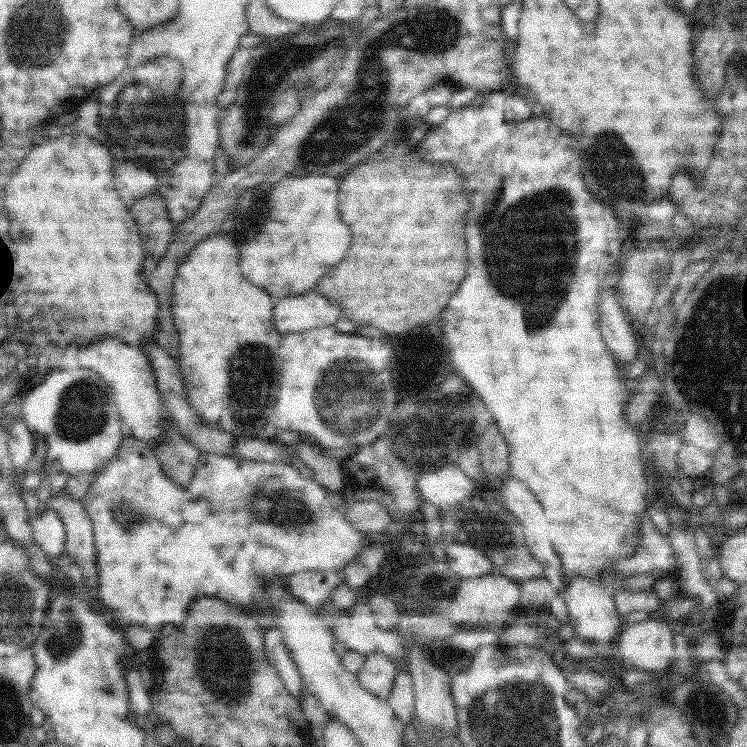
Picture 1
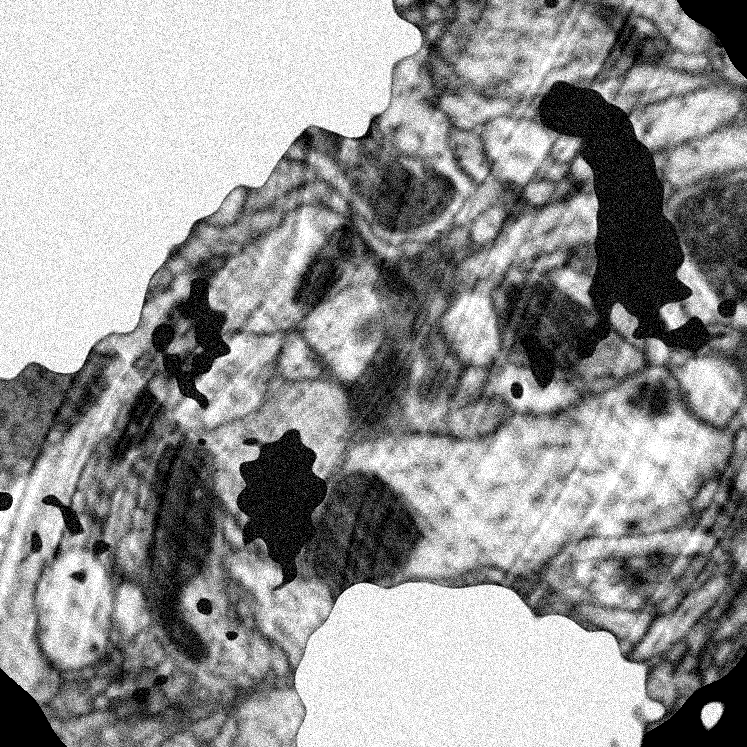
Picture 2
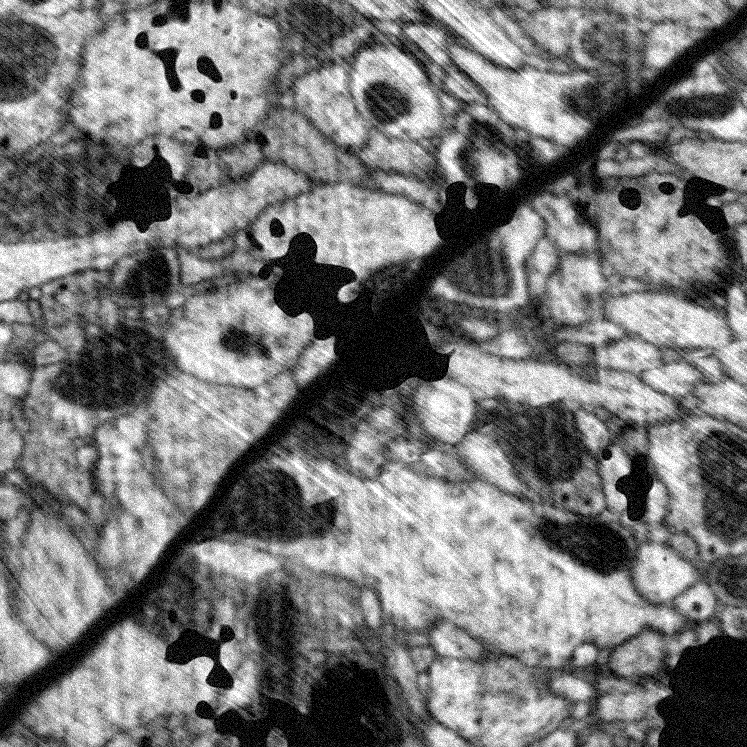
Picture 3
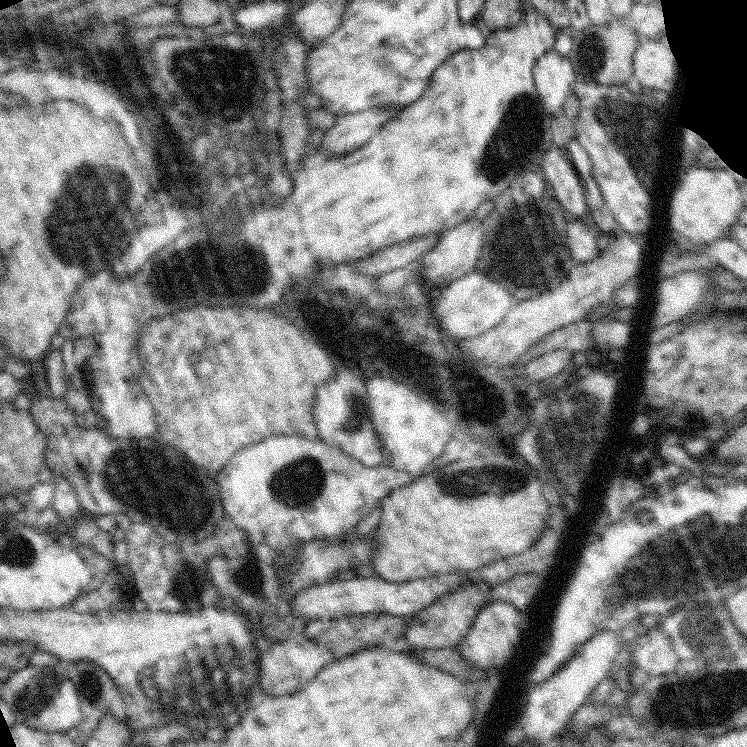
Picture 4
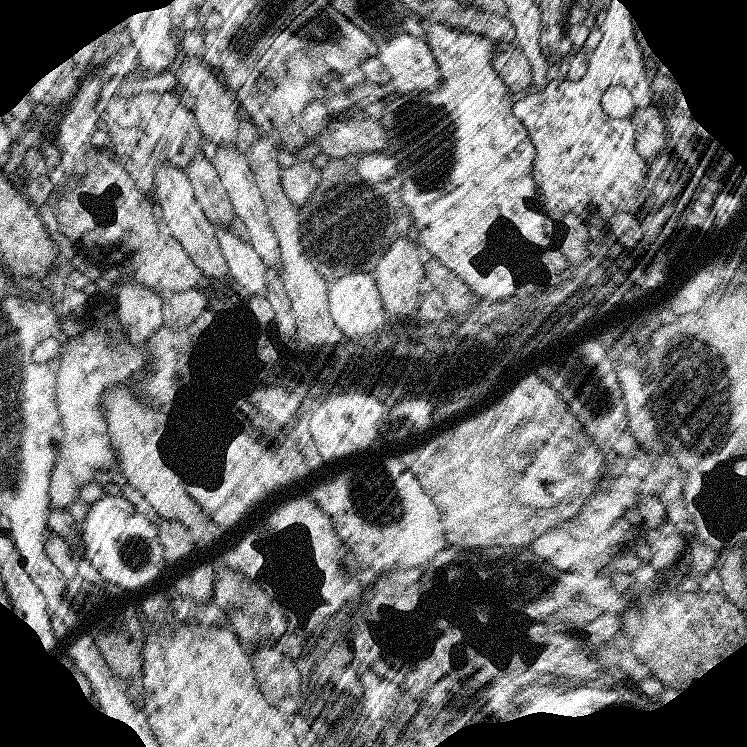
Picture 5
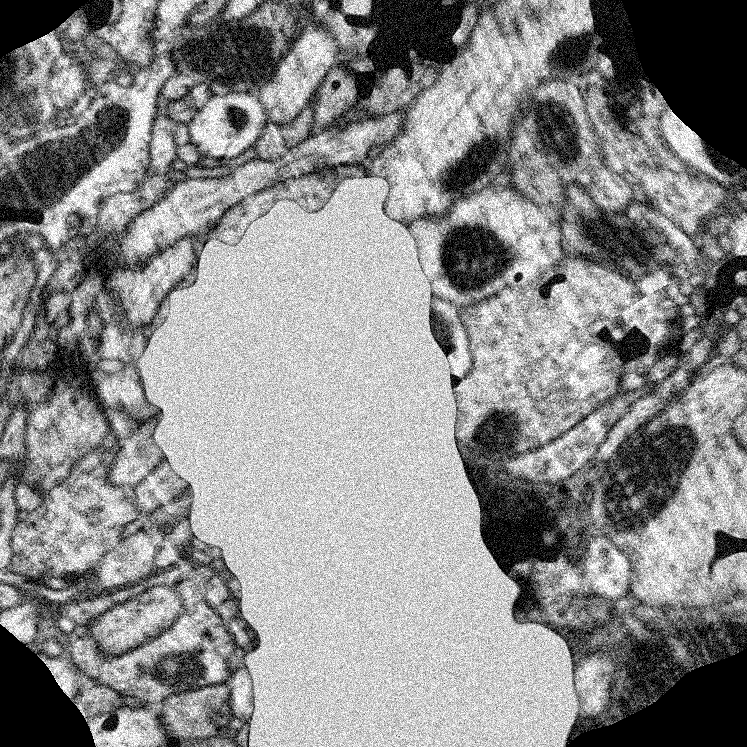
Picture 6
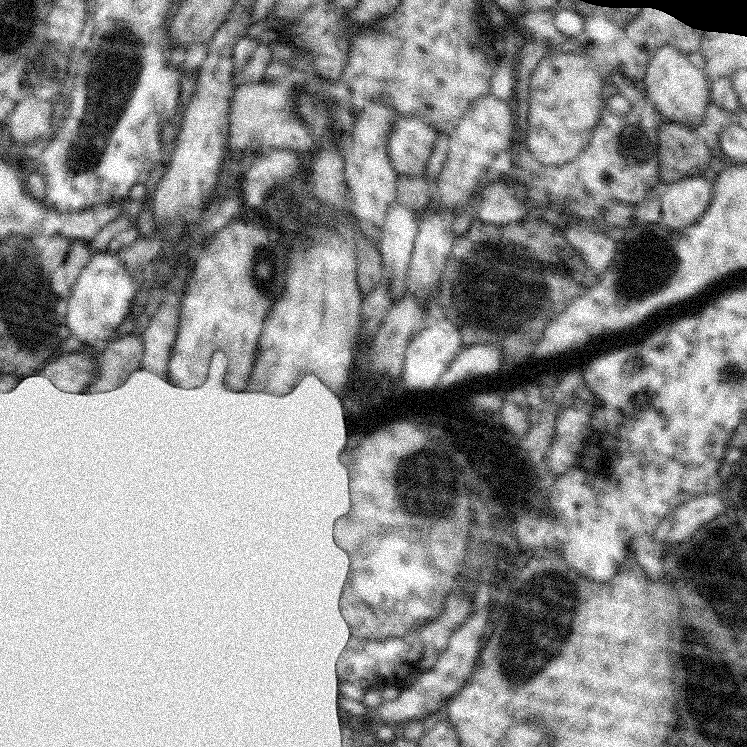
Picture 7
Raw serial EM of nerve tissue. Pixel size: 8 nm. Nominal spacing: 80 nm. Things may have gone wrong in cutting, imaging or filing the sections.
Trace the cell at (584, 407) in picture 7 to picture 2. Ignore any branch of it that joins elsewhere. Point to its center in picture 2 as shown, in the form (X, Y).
(686, 540)

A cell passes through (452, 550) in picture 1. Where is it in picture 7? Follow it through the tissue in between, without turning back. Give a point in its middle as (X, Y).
(500, 204)

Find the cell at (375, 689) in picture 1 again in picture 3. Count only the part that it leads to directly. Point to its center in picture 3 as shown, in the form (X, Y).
(632, 354)

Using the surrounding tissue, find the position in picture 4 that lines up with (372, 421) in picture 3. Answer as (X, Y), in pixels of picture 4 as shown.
(395, 311)

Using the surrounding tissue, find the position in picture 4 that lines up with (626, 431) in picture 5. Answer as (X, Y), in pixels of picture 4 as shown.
(135, 287)

